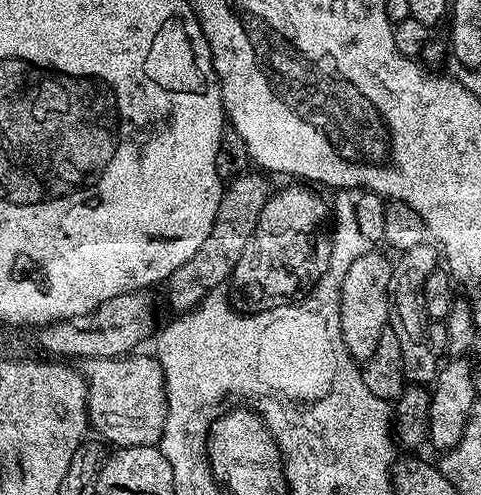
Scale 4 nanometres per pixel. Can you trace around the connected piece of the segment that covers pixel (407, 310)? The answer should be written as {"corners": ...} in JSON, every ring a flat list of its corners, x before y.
{"corners":[[430,243,418,244,413,250,402,253,391,265,387,301,391,303,390,315,393,319,389,327,397,334,397,342,401,342,401,358,403,359,403,375,412,385,434,385,441,367,441,360,431,349,427,341,427,325,429,317,425,310,425,278,437,271,435,264,437,252]]}

